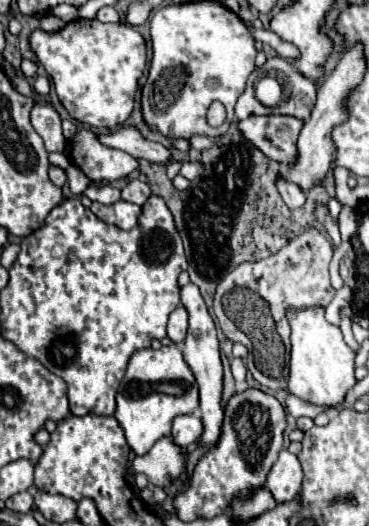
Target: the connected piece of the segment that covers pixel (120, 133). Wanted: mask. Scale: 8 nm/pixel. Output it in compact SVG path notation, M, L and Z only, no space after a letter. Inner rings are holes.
M123 126L121 130L97 134L97 136L99 136L99 142L103 146L119 148L119 150L135 156L135 158L143 158L143 160L157 162L157 164L167 164L171 158L169 150L163 144L143 138L135 126Z

